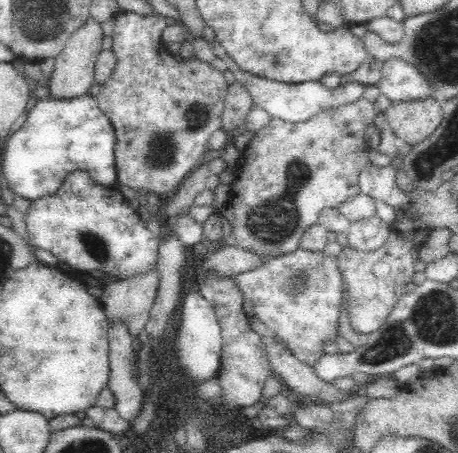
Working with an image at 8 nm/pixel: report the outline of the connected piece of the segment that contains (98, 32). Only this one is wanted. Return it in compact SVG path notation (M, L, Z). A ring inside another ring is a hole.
M90 18L79 29L76 29L64 45L55 62L55 70L48 82L50 96L56 99L73 99L87 95L90 88L95 84L94 70L97 57L101 53L103 43L103 28L101 22Z

